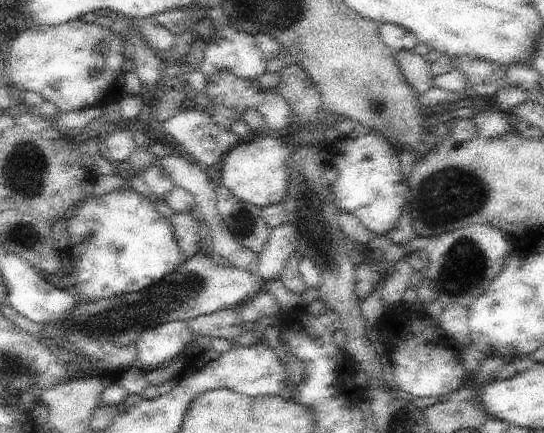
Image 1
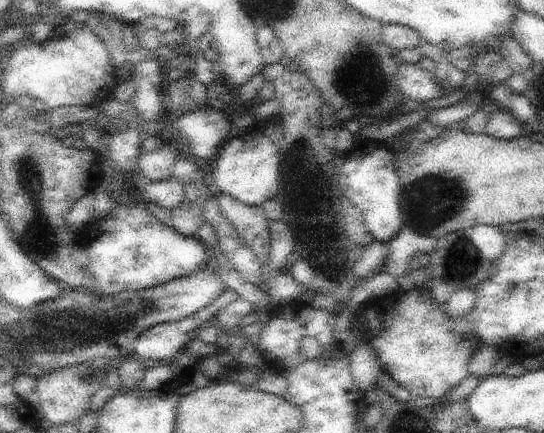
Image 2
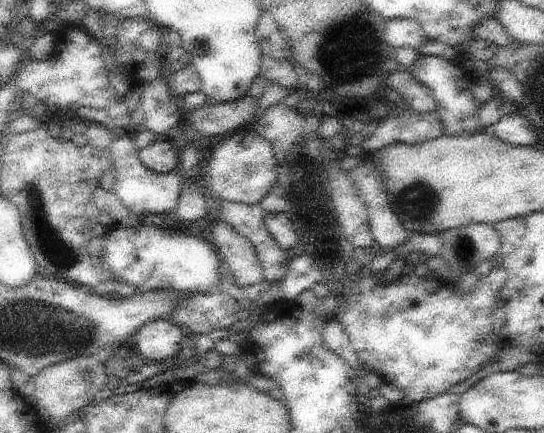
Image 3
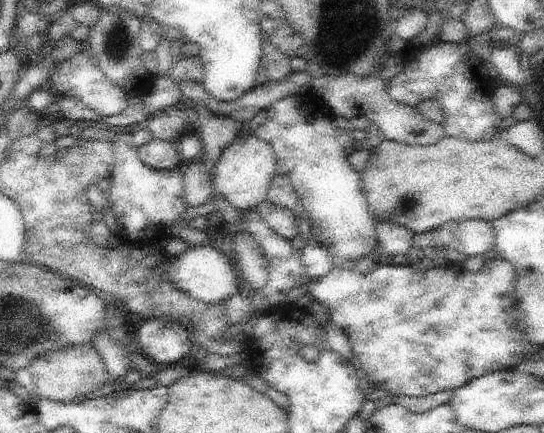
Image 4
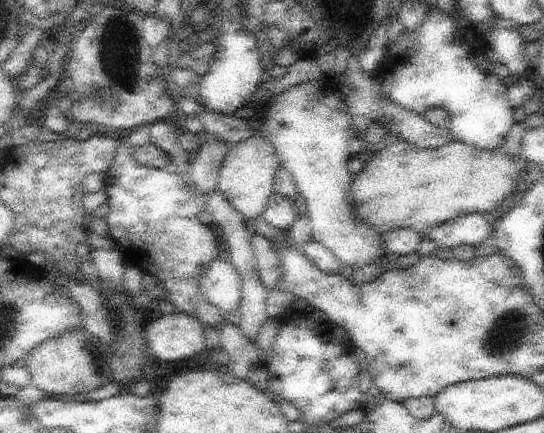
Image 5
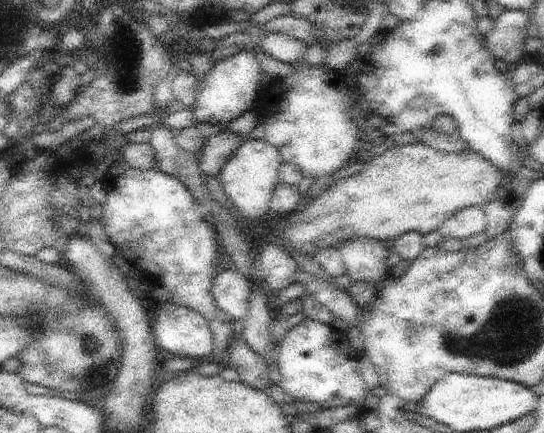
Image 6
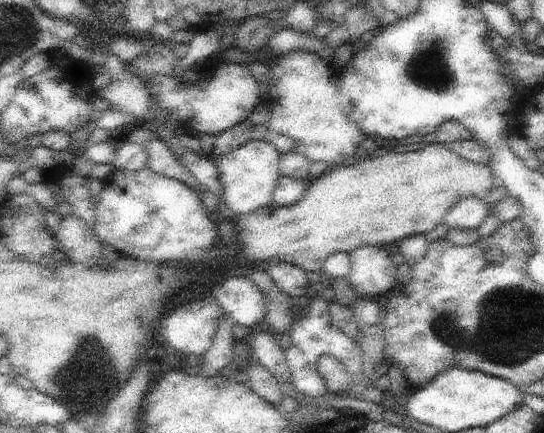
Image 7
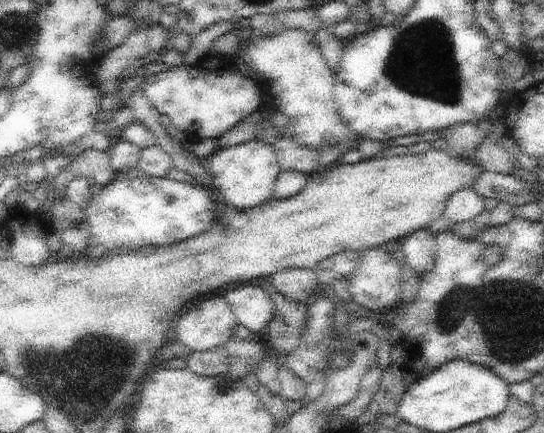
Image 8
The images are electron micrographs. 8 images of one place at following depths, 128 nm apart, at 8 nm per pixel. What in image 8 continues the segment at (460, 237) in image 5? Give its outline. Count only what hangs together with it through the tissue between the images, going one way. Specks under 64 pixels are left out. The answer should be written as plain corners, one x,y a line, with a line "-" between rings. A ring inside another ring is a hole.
472,187
461,188
452,194
445,215
454,223
476,218
485,209
485,201

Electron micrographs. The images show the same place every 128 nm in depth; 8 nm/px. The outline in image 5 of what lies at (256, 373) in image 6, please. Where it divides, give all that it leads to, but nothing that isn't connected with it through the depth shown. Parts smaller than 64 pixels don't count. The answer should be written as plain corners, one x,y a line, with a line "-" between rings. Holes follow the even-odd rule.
228,320
218,328
221,349
228,353
230,364
226,369
241,380
248,380
248,374
261,363
262,354
256,343
252,343
239,326
233,326

